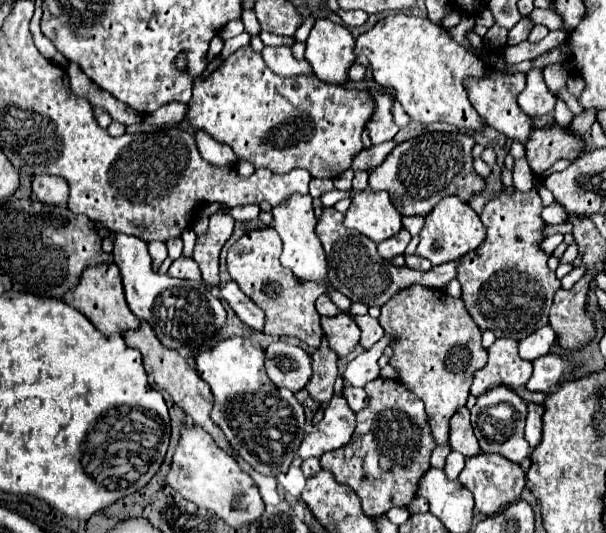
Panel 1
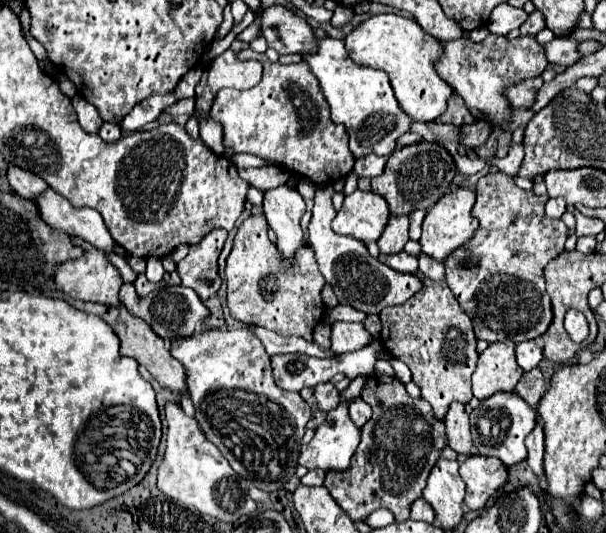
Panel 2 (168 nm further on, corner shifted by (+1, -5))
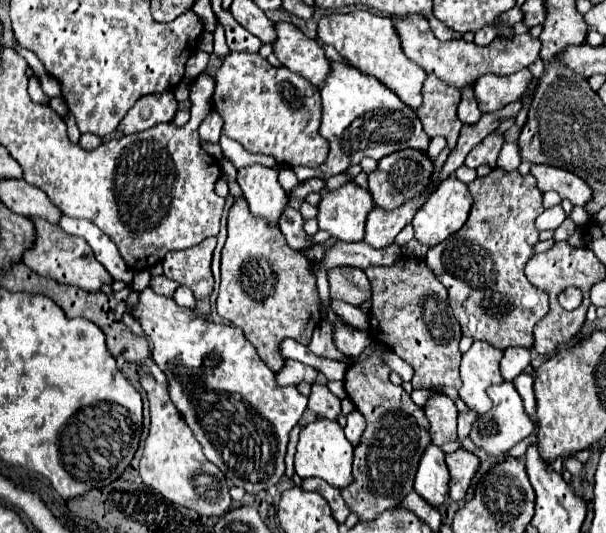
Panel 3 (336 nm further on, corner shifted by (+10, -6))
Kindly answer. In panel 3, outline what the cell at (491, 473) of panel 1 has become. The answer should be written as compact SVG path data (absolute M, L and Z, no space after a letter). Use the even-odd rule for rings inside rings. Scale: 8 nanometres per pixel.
M463 448L455 450L453 454L447 454L447 468L451 474L449 484L449 496L453 502L461 502L471 486L471 480L475 472L479 470L479 458Z

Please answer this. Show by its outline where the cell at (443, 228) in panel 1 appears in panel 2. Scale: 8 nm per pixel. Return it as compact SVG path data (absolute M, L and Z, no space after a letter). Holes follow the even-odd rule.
M452 189L450 193L446 193L446 197L442 197L442 201L438 201L438 205L434 205L428 215L424 217L422 223L422 237L420 237L420 245L422 245L422 253L444 261L454 249L458 249L460 245L464 245L474 231L478 229L478 219L472 215L472 207L474 207L474 191L472 189Z

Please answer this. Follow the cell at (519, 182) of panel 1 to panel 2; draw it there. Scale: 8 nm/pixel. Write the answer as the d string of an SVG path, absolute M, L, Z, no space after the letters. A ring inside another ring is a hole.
M512 143L510 149L508 149L508 155L504 159L494 159L492 163L506 175L510 177L516 177L518 175L518 169L520 169L520 163L522 163L522 157L524 157L524 149L522 145L518 143Z

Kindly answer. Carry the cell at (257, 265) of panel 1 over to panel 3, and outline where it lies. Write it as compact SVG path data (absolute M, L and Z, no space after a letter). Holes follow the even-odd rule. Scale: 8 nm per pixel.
M235 200L227 220L227 242L221 258L221 286L217 296L217 312L221 318L239 326L245 338L257 348L259 356L271 370L283 366L277 356L277 344L283 338L295 338L307 344L313 330L321 322L319 296L311 264L285 244L281 230L269 230L261 218L253 218L247 202Z

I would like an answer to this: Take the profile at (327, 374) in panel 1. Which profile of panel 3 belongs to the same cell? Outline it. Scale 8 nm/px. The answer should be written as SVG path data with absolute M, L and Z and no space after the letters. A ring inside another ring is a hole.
M313 384L313 390L309 394L309 410L327 418L337 418L337 414L341 412L341 400L335 394L331 394L327 386Z

